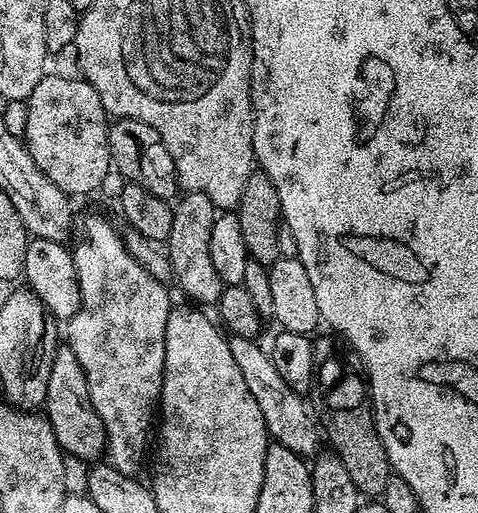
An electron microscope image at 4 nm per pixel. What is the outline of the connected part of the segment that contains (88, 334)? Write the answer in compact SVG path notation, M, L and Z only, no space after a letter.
M82 216L79 220L77 217L72 234L78 238L72 244L72 251L80 282L80 310L76 310L65 325L64 336L70 339L67 340L68 347L84 369L92 406L96 414L100 414L100 422L104 422L108 462L124 475L134 476L146 456L146 431L149 428L151 431L155 423L156 405L162 393L164 338L172 301L166 293L167 285L148 274L148 270L127 250L119 229L114 229L104 217Z

